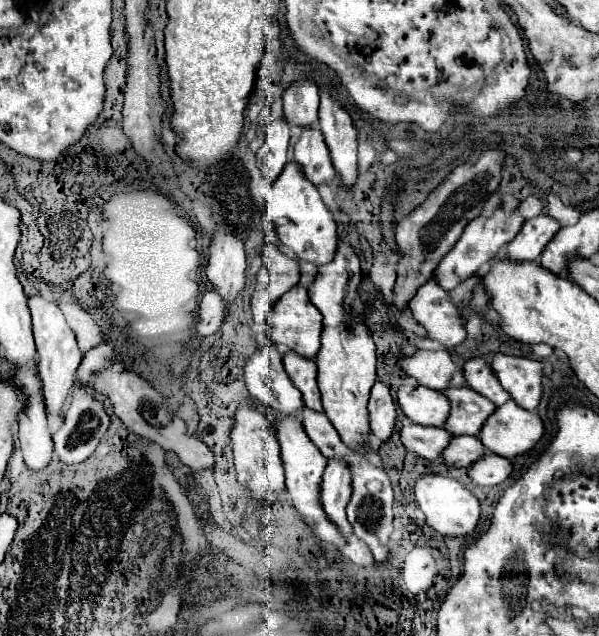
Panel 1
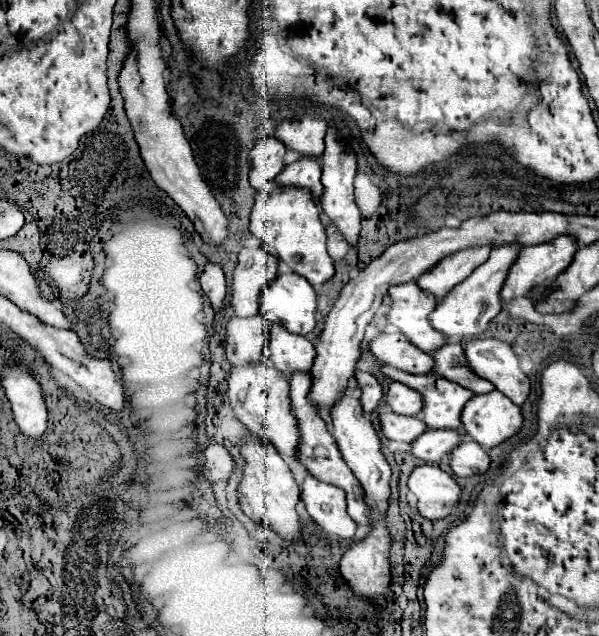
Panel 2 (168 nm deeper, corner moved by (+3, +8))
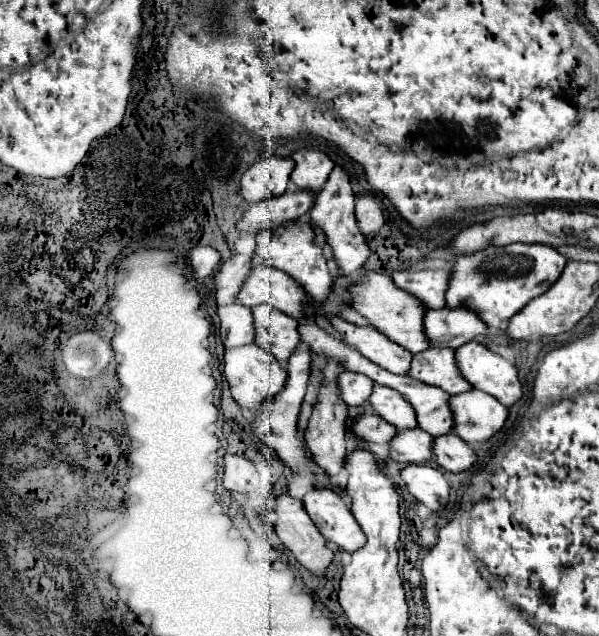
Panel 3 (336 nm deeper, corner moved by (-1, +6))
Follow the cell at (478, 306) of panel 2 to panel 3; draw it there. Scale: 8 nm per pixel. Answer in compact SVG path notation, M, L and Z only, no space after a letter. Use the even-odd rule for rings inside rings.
M436 309L426 311L424 329L434 347L450 347L458 349L460 345L472 341L478 335L486 335L488 327L476 317L476 313L468 313L468 309Z

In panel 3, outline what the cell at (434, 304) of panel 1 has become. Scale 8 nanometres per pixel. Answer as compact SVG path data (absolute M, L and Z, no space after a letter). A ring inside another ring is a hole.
M368 271L368 279L364 283L356 283L350 287L354 293L352 309L362 313L378 331L382 331L388 339L394 343L406 347L410 353L422 353L424 349L430 349L428 337L424 337L424 305L416 301L410 293L404 293L404 289L396 289L396 283L386 273L374 273Z

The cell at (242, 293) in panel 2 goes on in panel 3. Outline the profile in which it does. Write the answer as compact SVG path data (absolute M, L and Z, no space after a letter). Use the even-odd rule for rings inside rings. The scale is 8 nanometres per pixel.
M232 255L216 273L216 301L218 305L232 305L238 303L236 297L252 271L254 261L248 255Z

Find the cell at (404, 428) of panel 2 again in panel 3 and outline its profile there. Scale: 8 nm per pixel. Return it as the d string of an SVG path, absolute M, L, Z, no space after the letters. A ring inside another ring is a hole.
M364 413L354 421L354 433L370 443L388 443L396 435L396 427L376 417L376 413Z

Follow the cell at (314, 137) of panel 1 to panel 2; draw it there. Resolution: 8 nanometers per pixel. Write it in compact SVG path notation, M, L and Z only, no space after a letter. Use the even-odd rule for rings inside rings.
M298 159L292 165L286 165L286 169L276 177L274 185L280 189L286 187L300 187L300 189L308 189L314 203L320 201L322 195L322 187L320 187L320 165L316 159Z

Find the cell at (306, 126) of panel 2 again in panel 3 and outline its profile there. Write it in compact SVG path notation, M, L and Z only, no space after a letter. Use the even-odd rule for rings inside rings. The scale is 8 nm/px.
M300 149L292 155L292 159L296 161L296 167L292 171L294 185L318 193L334 167L332 159L318 149Z

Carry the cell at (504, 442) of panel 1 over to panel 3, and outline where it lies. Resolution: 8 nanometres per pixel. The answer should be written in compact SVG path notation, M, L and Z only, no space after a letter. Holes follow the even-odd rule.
M476 389L454 395L450 405L454 413L454 431L466 443L492 439L508 419L508 407L500 405L492 395Z

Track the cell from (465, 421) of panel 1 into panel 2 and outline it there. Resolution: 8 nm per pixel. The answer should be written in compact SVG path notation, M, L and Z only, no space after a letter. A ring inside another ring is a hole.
M382 365L380 367L380 373L390 379L390 381L398 381L398 383L404 383L408 385L410 389L418 391L422 395L422 401L424 401L424 407L422 407L422 413L420 413L420 419L424 421L424 425L428 429L460 429L460 411L464 409L464 403L472 397L472 391L448 381L448 379L440 379L440 375L412 375L412 373L404 373L404 371L398 371L398 369L392 369L388 365Z

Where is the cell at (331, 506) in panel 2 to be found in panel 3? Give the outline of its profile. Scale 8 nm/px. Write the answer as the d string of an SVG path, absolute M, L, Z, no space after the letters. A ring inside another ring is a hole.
M312 489L302 497L302 501L318 531L328 541L334 541L340 549L356 551L366 543L358 521L338 493L326 489Z

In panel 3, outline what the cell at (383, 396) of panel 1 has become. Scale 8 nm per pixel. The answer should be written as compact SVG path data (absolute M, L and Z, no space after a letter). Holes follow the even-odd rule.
M344 369L338 375L338 385L342 391L342 399L348 405L364 405L372 395L374 387L374 383L368 381L368 377L364 377L362 373L348 373L348 369Z

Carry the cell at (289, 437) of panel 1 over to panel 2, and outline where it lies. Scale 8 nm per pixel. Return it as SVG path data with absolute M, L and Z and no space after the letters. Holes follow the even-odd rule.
M260 361L232 367L228 375L228 399L240 423L244 423L254 435L270 439L284 457L292 459L294 465L300 465L296 463L296 443L300 437L296 435L296 419L292 419L290 411L288 381L276 367L272 367L272 363Z

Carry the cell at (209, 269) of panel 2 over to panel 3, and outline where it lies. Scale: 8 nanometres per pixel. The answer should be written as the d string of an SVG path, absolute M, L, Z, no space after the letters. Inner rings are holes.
M194 247L188 253L188 261L196 279L204 281L216 275L216 269L220 265L220 253L212 247Z

